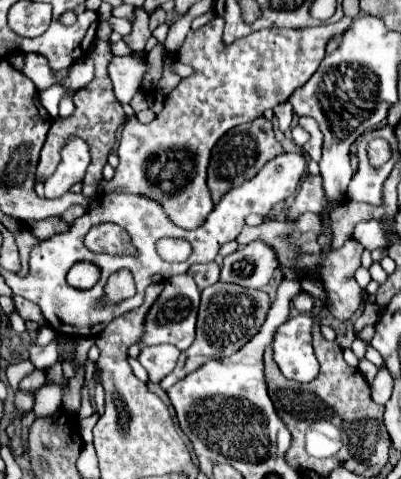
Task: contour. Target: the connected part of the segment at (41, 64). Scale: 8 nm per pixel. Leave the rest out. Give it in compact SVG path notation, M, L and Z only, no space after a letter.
M27 53L25 55L25 75L35 83L37 91L45 91L53 85L59 85L71 71L71 67L63 69L63 71L53 71L47 63L47 57L37 55L37 53Z

